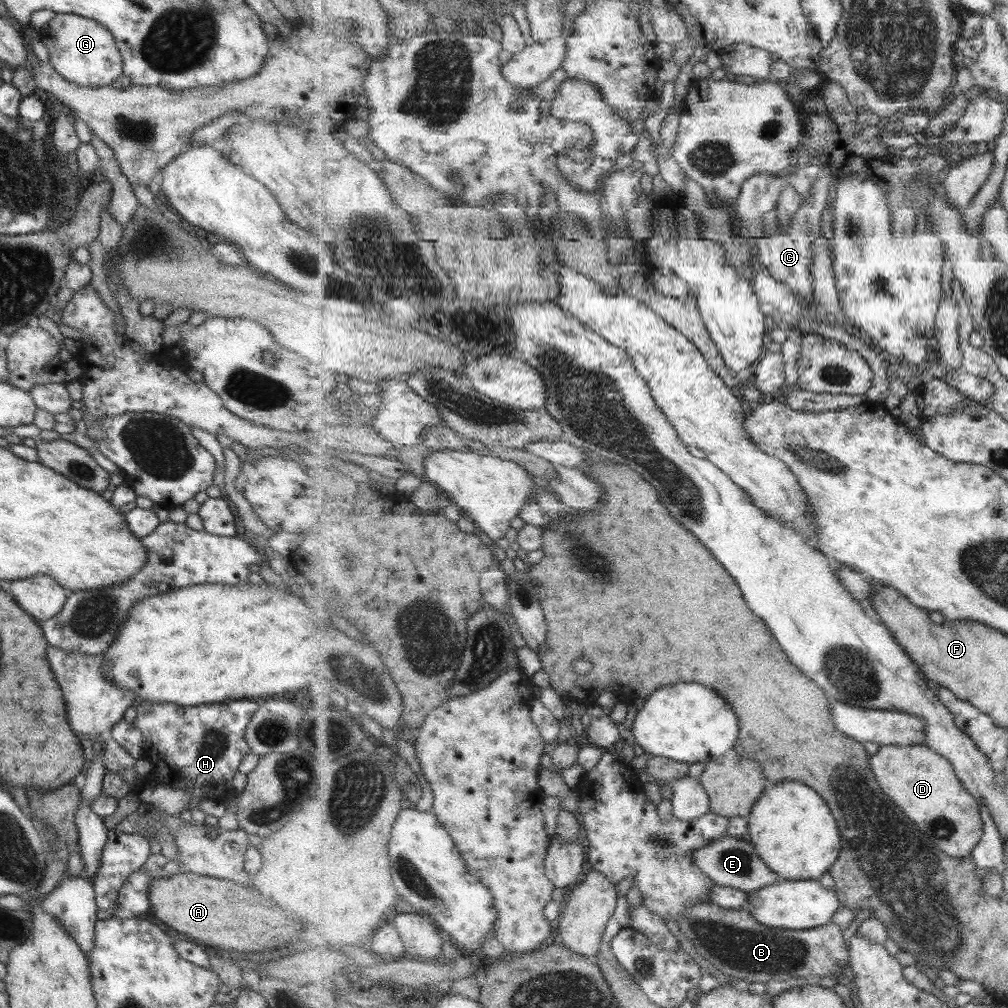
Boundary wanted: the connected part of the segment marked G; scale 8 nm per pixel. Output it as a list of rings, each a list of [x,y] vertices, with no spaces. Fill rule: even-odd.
[[[69,13],[56,14],[38,31],[38,36],[48,49],[51,67],[67,82],[81,87],[107,86],[123,72],[121,55],[110,32],[93,19]]]

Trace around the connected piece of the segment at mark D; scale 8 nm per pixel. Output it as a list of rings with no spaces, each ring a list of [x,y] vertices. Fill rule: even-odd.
[[[880,745],[870,762],[883,791],[899,802],[899,808],[911,816],[941,850],[954,857],[966,857],[973,852],[983,836],[979,801],[967,792],[948,758],[927,745]]]

